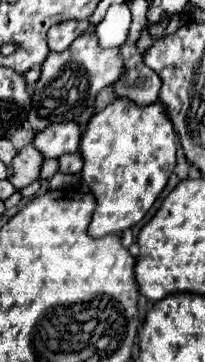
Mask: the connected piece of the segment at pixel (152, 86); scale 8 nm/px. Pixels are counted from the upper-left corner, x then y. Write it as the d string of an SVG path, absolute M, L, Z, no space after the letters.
M122 45L120 57L124 61L126 75L114 83L118 97L132 99L138 105L156 103L162 81L150 67L142 63L142 53L138 53L134 45Z

